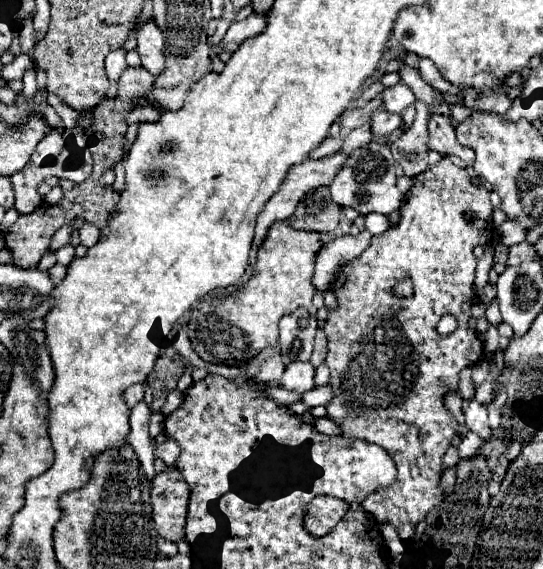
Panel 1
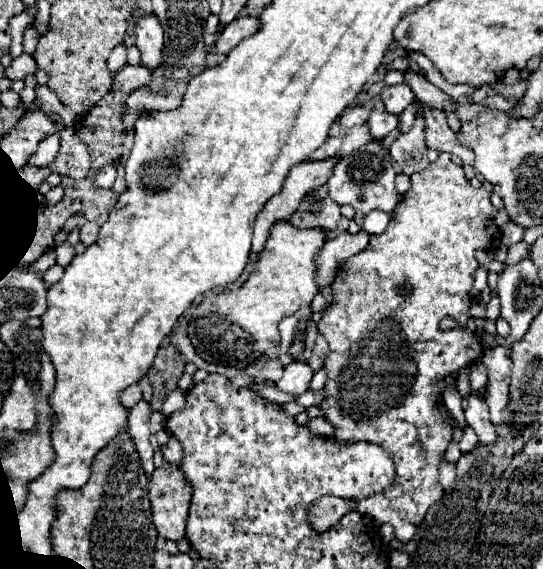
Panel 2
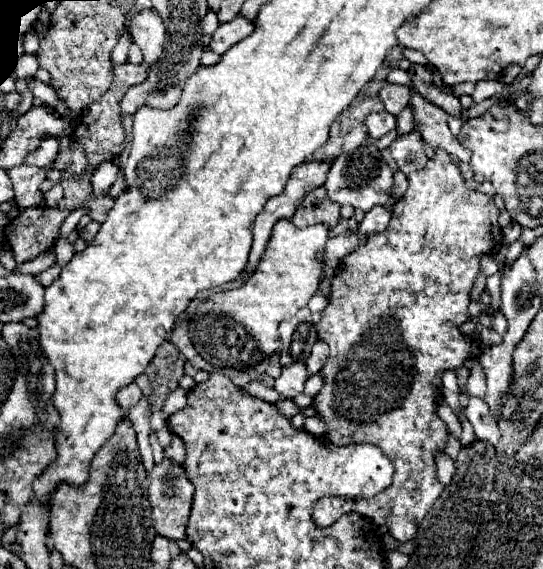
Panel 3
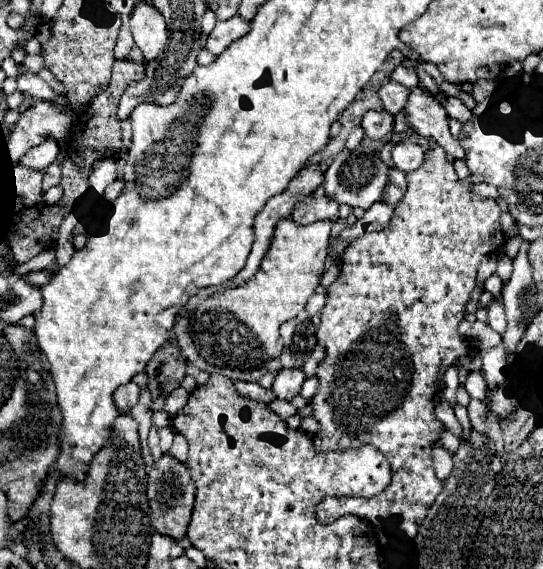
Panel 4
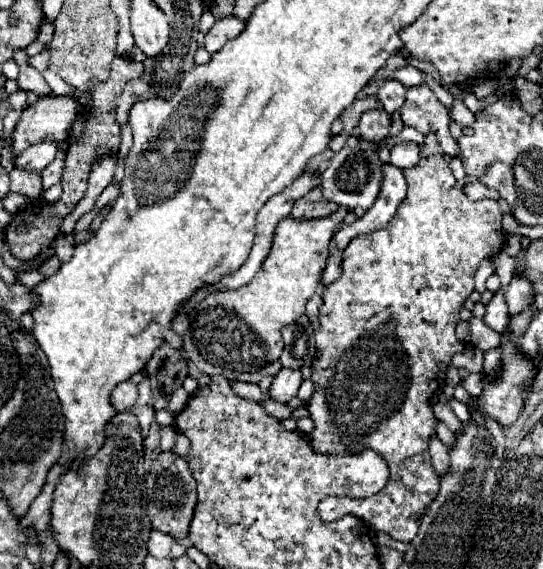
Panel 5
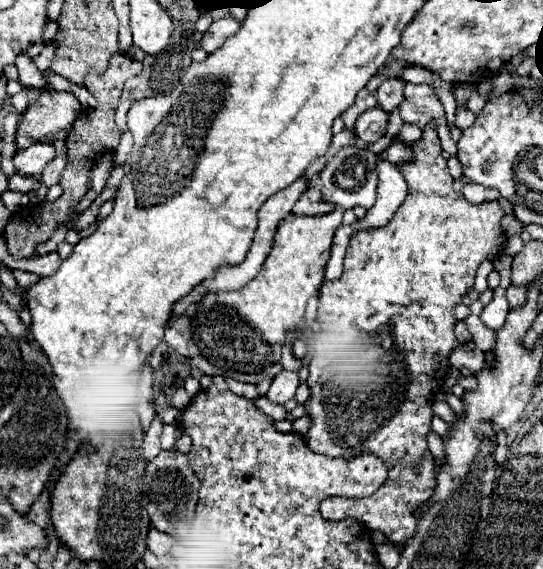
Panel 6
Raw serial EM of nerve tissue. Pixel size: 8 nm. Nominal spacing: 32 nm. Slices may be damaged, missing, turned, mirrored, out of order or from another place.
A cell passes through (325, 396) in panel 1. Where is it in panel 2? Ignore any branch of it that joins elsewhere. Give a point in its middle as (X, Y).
(309, 399)

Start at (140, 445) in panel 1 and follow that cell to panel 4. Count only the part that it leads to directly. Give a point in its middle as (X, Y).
(143, 412)

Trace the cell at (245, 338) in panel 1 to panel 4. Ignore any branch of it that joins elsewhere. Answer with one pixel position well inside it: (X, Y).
(237, 329)

